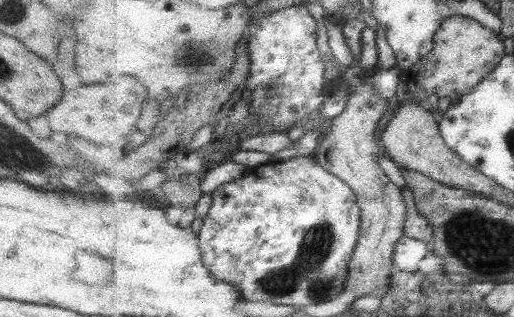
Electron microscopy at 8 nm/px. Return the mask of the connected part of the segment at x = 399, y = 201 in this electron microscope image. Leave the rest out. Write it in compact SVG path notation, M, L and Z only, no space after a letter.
M360 79L354 89L348 92L348 99L343 112L332 118L328 134L322 139L312 156L331 171L343 178L359 197L362 209L362 227L359 243L355 248L349 264L349 279L346 291L352 291L356 298L374 294L376 291L386 293L390 285L392 267L395 264L395 250L400 239L405 235L407 205L401 187L388 179L380 167L379 141L376 141L378 121L388 111L388 99L380 97L374 91L374 81Z

